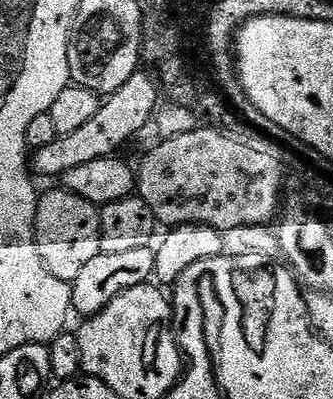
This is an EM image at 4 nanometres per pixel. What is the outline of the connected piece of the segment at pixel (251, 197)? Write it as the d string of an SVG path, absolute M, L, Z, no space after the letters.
M198 127L186 134L158 140L157 143L142 159L141 166L138 164L135 169L136 196L151 207L154 222L161 224L162 221L165 227L206 225L224 231L248 225L269 225L278 216L283 186L286 184L281 157L255 151L255 147L227 139L227 135L208 127Z

